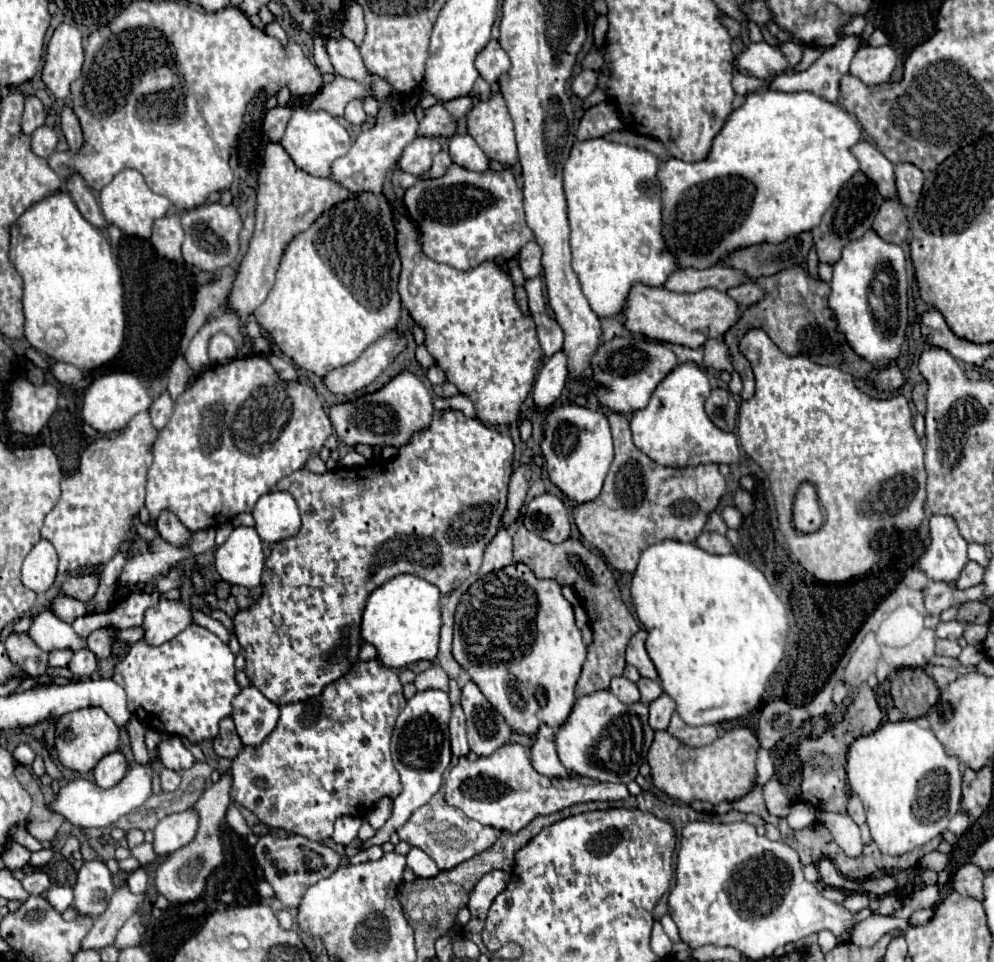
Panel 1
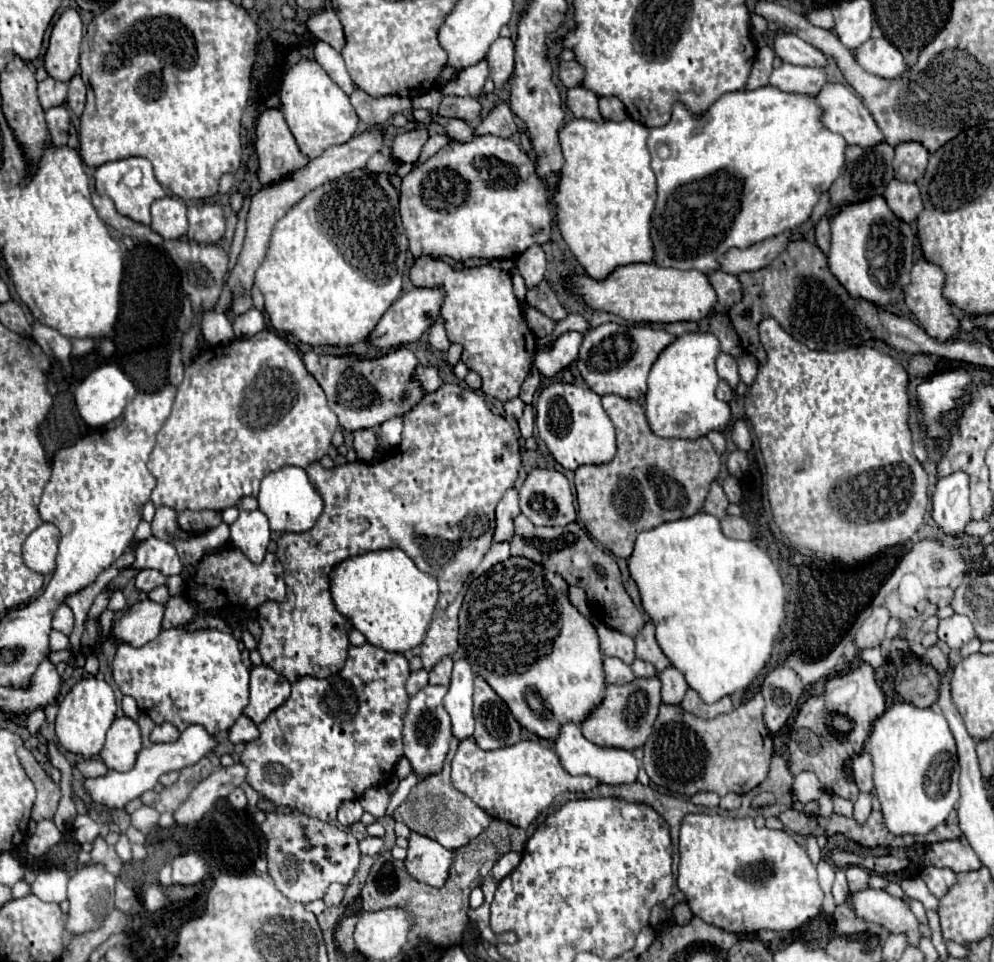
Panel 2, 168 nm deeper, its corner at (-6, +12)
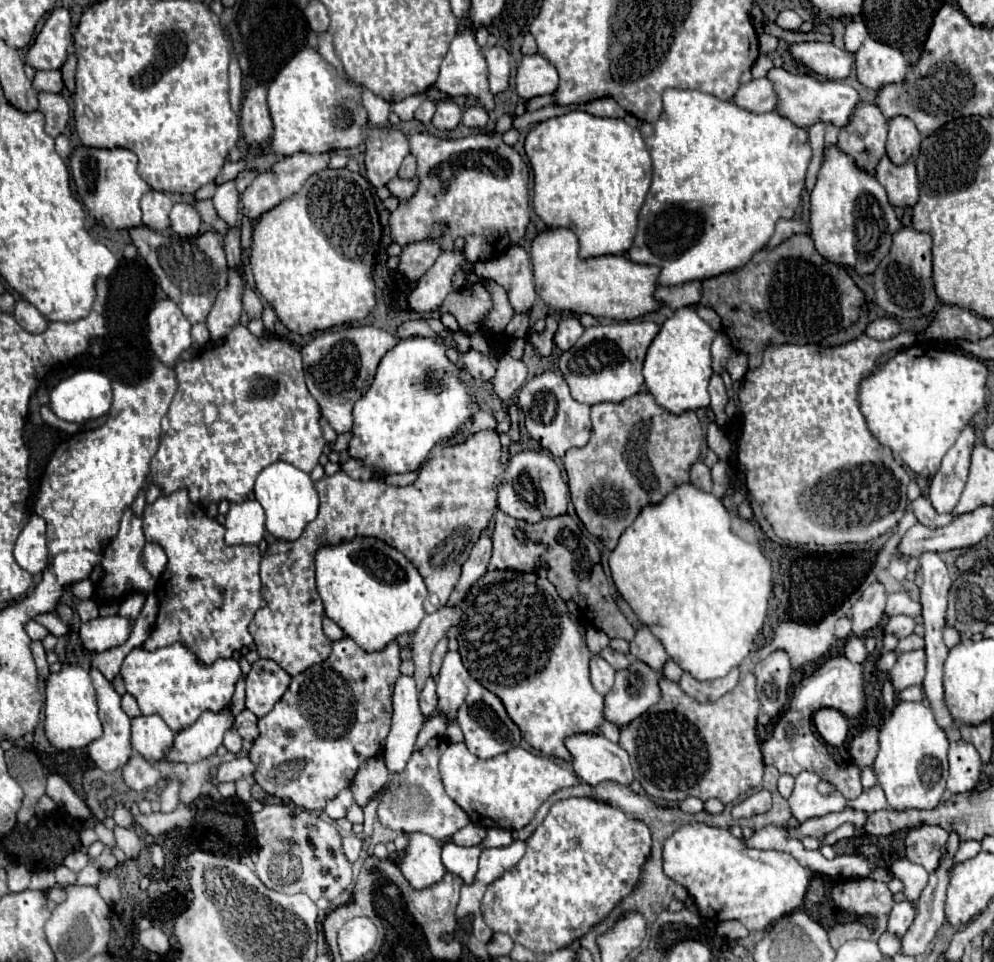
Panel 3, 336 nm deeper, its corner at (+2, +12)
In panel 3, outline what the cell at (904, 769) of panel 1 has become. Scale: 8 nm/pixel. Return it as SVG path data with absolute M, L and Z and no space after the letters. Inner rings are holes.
M898 702L892 710L892 714L880 724L878 730L878 756L874 760L874 772L878 778L878 784L882 786L890 810L904 812L904 810L934 810L942 794L946 790L946 780L948 780L948 738L944 730L936 724L934 714L928 706L922 702Z

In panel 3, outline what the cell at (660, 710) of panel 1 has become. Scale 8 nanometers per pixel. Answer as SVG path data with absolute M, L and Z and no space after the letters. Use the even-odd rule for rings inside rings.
M668 660L668 662L664 664L664 668L662 668L662 672L660 672L660 674L662 674L662 676L666 676L666 680L674 680L674 682L680 682L682 670L680 670L680 666L678 666L676 662Z

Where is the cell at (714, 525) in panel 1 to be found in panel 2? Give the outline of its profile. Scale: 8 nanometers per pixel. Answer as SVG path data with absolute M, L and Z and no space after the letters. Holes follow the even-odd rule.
M714 480L712 486L710 486L710 492L706 496L706 502L704 502L704 510L718 516L718 518L724 518L726 516L726 506L728 506L728 498L726 498L722 486Z

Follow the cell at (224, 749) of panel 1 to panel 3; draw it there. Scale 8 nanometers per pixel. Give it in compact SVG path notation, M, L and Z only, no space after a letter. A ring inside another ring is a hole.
M242 710L242 712L236 716L234 726L236 726L236 730L238 730L238 734L240 734L242 740L252 742L252 740L258 736L256 722L258 722L258 718L256 718L250 710Z

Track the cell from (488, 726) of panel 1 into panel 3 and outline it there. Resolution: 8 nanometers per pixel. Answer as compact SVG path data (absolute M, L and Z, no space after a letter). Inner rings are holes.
M476 680L470 682L470 692L466 696L466 702L458 710L458 724L464 732L464 744L472 754L478 758L494 758L514 746L520 744L520 730L518 726L508 718L504 704L500 702L498 696L494 696L490 690L480 686Z

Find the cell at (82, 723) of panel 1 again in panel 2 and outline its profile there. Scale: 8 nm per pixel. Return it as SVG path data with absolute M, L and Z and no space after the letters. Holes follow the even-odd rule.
M94 676L82 678L70 688L70 692L60 702L56 716L56 738L68 752L90 758L102 750L106 732L114 716L116 716L116 700L112 688L100 678Z

